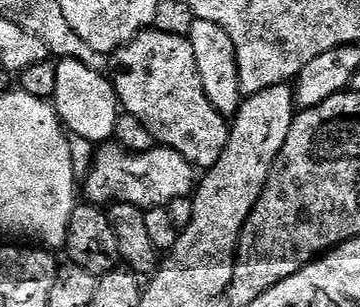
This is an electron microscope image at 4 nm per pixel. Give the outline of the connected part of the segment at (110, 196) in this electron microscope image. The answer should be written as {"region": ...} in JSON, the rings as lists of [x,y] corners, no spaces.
{"region":[[[107,143],[94,154],[91,169],[83,182],[81,189],[87,192],[86,200],[90,204],[110,207],[116,203],[129,203],[150,211],[170,206],[170,201],[178,197],[190,198],[197,185],[197,173],[182,155],[172,149],[156,147],[144,153],[129,153],[118,143]]]}

